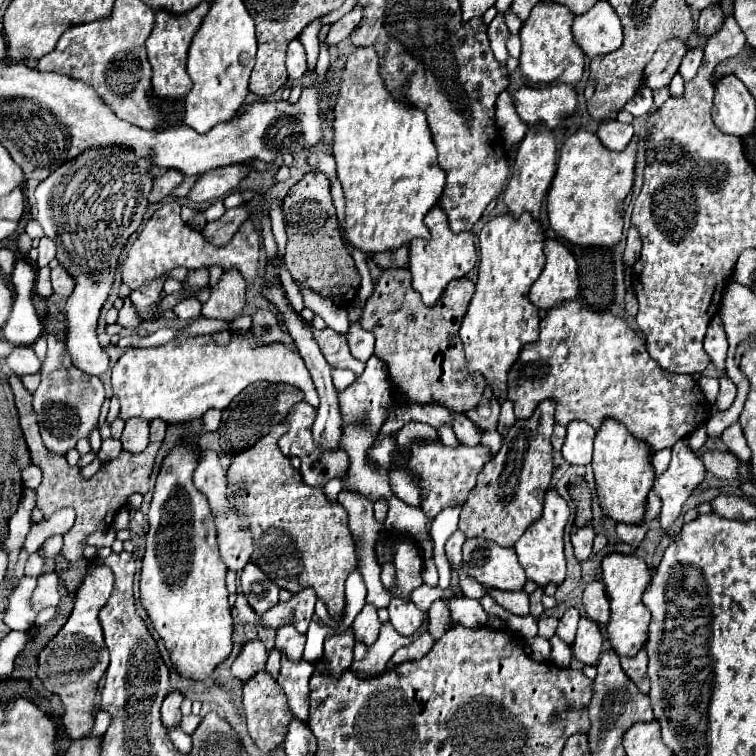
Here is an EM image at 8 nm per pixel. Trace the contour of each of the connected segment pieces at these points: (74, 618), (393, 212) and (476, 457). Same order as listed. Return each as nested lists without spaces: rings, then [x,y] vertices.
[[[93,567],[75,595],[75,609],[63,629],[45,645],[39,655],[37,677],[49,693],[57,693],[65,707],[63,723],[71,739],[81,739],[93,727],[93,699],[97,683],[109,665],[109,651],[103,641],[103,631],[97,621],[101,605],[109,599],[113,589],[113,575],[109,567]]]
[[[359,47],[347,57],[333,113],[333,157],[337,161],[337,177],[345,191],[343,237],[347,245],[363,251],[365,255],[373,255],[383,251],[395,251],[403,245],[409,245],[415,237],[429,239],[423,217],[443,193],[445,171],[437,163],[437,151],[425,113],[409,107],[403,101],[393,99],[379,75],[379,59],[373,47]]]
[[[379,433],[375,435],[373,447],[369,447],[369,451],[367,451],[367,459],[371,463],[375,463],[383,469],[405,467],[411,473],[411,477],[419,485],[421,509],[429,521],[433,521],[445,507],[463,505],[467,501],[469,493],[477,485],[477,475],[483,471],[485,463],[489,463],[493,457],[495,457],[495,453],[485,445],[467,447],[467,445],[459,443],[457,447],[447,447],[443,443],[441,445],[427,445],[427,441],[413,441],[411,447],[403,453],[399,449],[395,435],[385,435],[383,439],[379,439]]]

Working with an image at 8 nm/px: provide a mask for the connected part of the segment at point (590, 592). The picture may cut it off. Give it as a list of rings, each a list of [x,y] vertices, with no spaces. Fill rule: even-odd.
[[[591,581],[583,593],[583,607],[589,619],[601,623],[603,627],[609,623],[609,599],[603,583]]]

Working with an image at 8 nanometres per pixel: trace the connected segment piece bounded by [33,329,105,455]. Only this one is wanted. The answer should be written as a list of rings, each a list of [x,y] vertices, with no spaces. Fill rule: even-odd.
[[[47,329],[47,357],[41,365],[41,385],[33,393],[33,411],[37,415],[43,443],[49,451],[65,455],[75,443],[83,437],[89,437],[93,429],[97,429],[101,405],[105,401],[105,389],[99,377],[91,377],[77,367],[73,367],[67,347],[57,341],[57,331]]]

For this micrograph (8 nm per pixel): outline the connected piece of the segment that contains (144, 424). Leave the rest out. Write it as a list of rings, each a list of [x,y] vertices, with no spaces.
[[[137,417],[127,419],[121,443],[123,443],[123,449],[127,449],[131,453],[143,451],[143,447],[147,447],[147,443],[149,443],[149,421],[137,419]]]

